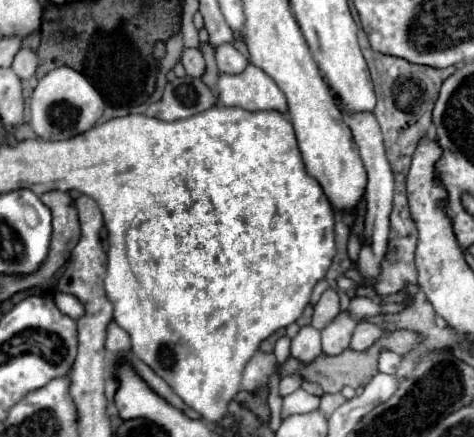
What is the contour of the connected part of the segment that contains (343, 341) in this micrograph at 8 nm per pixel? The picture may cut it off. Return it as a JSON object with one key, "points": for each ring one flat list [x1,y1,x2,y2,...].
{"points":[[341,312,327,328,321,330,323,352,329,356,335,356,335,354,347,350,355,326,357,326,357,322,351,320,351,316,347,312]]}

